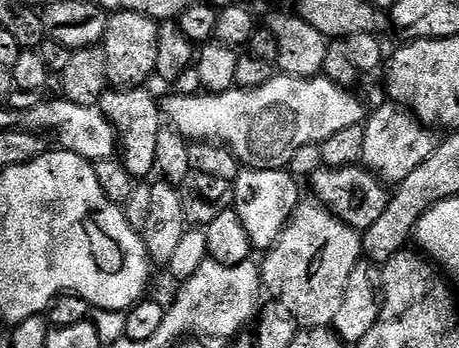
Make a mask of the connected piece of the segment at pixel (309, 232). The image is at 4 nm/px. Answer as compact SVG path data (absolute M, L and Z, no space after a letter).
M308 199L309 201L302 200L300 203L293 206L293 214L289 216L289 221L283 227L283 231L279 235L279 239L270 247L264 254L265 261L260 262L261 269L261 284L264 292L268 294L270 298L279 303L283 303L283 307L287 307L287 311L291 311L293 320L297 322L301 329L327 329L330 328L335 319L335 315L338 314L340 305L343 303L344 288L347 287L347 281L351 276L351 271L356 269L359 262L363 257L363 237L358 230L353 229L350 225L347 225L340 221L330 209L325 208L320 201L316 199Z

